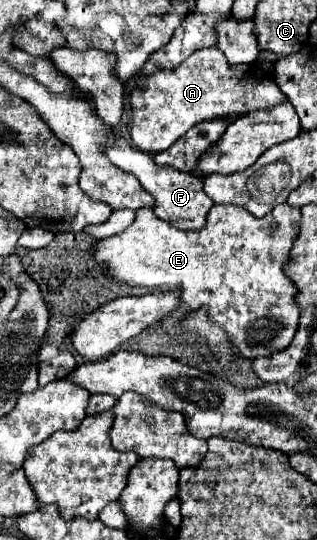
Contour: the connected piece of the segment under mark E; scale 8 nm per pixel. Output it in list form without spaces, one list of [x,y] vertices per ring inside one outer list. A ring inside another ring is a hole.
[[[287,203],[273,207],[261,219],[249,215],[245,207],[237,205],[213,205],[207,213],[207,225],[201,231],[181,231],[159,219],[151,207],[141,207],[137,219],[123,233],[101,239],[95,245],[95,259],[107,267],[107,271],[119,281],[143,287],[161,287],[177,289],[181,287],[181,299],[189,303],[191,309],[207,307],[209,321],[223,327],[231,343],[247,359],[269,357],[277,351],[283,351],[291,345],[293,335],[299,327],[299,305],[295,303],[297,287],[283,273],[283,267],[289,263],[293,241],[299,233],[301,209]]]

